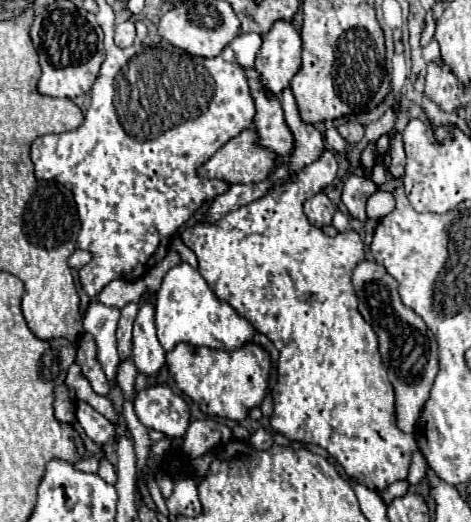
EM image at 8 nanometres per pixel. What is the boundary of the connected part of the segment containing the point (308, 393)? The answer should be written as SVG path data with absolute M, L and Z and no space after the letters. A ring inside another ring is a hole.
M325 149L313 165L307 165L297 177L291 177L289 183L271 189L265 197L227 213L215 223L187 227L181 233L181 239L197 255L201 275L209 281L209 287L217 297L229 301L237 313L241 313L259 333L267 335L279 349L277 383L271 391L275 401L275 411L271 415L273 431L291 441L305 441L323 447L343 465L351 479L381 493L391 483L407 479L411 453L417 449L417 441L413 435L403 433L397 427L393 385L381 363L377 335L357 311L351 271L365 259L363 241L355 231L329 237L303 213L303 201L323 191L335 175L335 153Z

